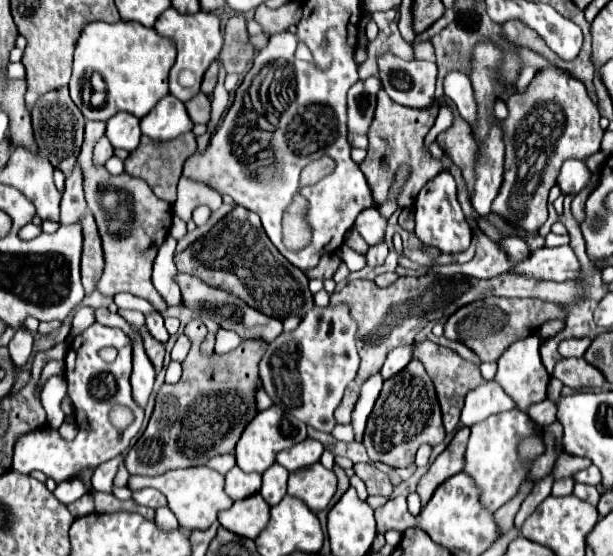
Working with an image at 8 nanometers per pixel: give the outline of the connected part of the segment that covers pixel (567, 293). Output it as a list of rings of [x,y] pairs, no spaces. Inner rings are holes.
[[[401,276],[395,284],[389,288],[379,288],[371,280],[353,280],[349,282],[341,292],[335,292],[331,296],[331,304],[349,304],[351,314],[359,322],[357,332],[357,350],[361,356],[361,368],[359,376],[347,386],[347,392],[335,410],[335,420],[339,424],[351,422],[351,408],[355,406],[355,396],[359,396],[359,384],[371,372],[379,372],[383,366],[385,356],[403,344],[415,342],[415,334],[429,322],[429,320],[441,320],[443,316],[451,316],[455,310],[459,310],[463,304],[471,304],[475,300],[483,300],[487,296],[507,296],[507,298],[539,298],[547,302],[575,302],[581,296],[581,288],[577,282],[545,282],[545,280],[523,280],[523,276],[497,276],[495,280],[475,280],[471,276]]]

